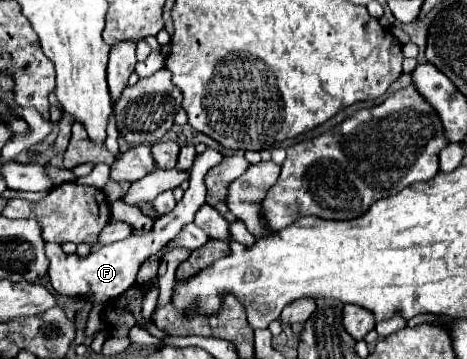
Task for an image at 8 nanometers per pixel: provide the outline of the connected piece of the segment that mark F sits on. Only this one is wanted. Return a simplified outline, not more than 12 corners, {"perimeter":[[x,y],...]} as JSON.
{"perimeter":[[223,156],[195,158],[189,190],[151,232],[79,258],[45,244],[61,296],[103,304],[127,292],[141,264],[193,222],[203,178]]}

